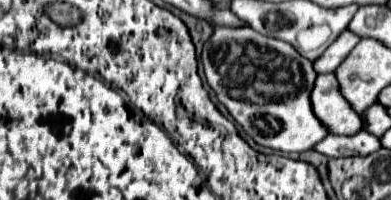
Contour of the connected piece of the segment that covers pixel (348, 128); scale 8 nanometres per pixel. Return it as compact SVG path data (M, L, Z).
M335 73L319 75L311 91L311 103L317 119L335 135L355 135L363 127L363 117L351 111L347 99L339 91Z

